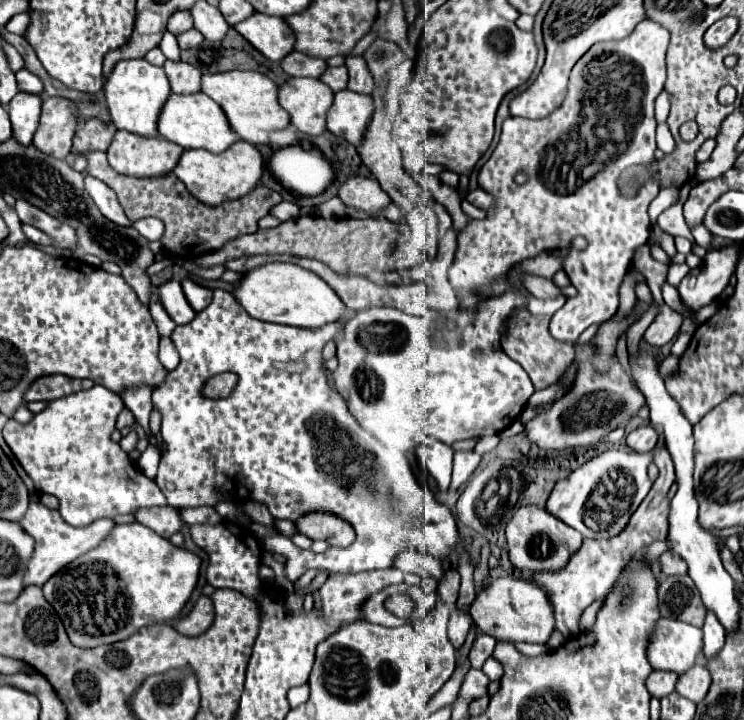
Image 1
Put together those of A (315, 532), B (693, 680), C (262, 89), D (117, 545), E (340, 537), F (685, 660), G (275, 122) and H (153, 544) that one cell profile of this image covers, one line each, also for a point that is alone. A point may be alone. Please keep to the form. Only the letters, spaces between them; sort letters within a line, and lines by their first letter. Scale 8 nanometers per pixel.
A E
B
C G
D H
F

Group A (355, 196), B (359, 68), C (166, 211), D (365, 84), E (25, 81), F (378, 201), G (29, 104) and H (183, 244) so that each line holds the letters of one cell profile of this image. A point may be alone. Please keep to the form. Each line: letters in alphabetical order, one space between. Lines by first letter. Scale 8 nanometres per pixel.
A F
B D
C H
E
G

